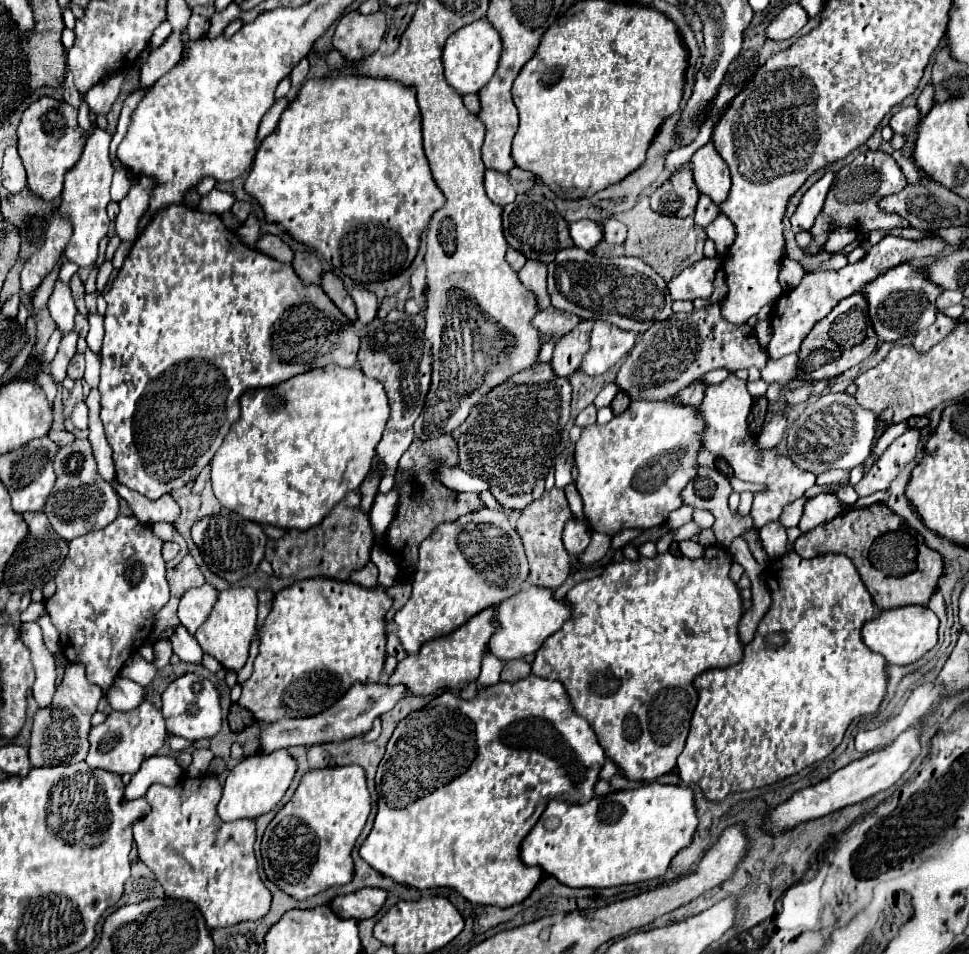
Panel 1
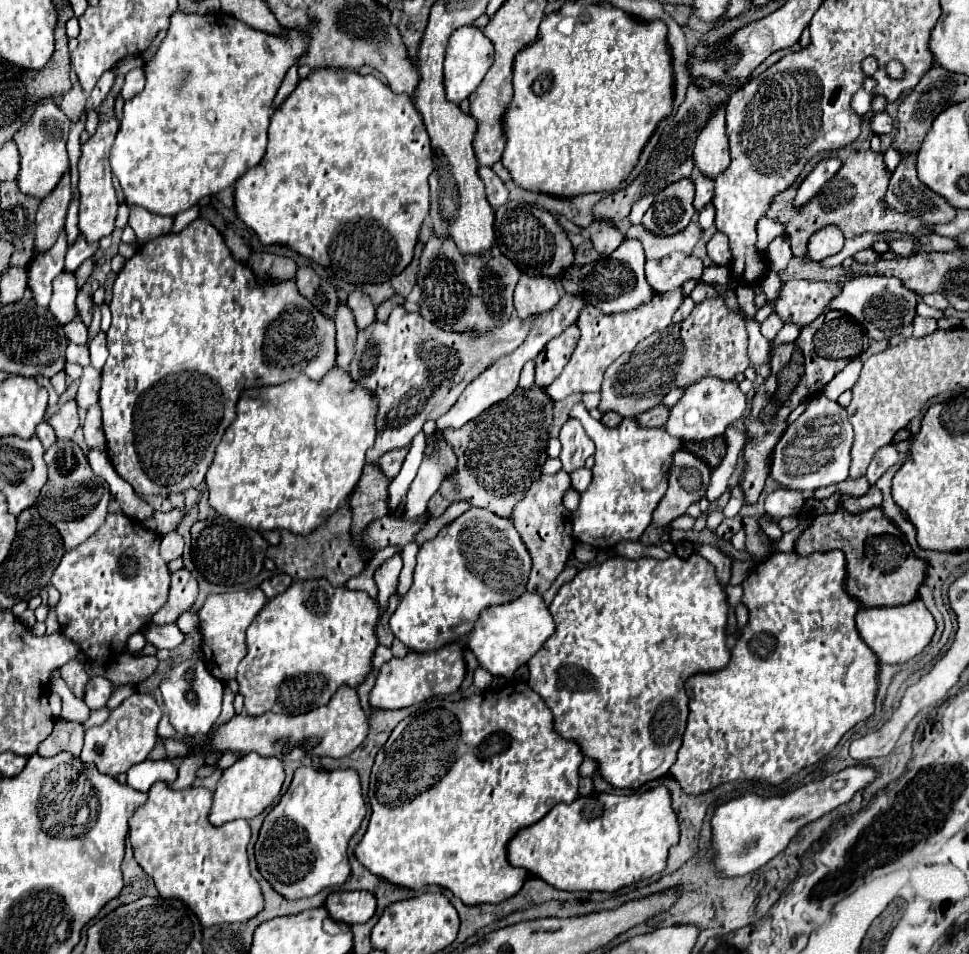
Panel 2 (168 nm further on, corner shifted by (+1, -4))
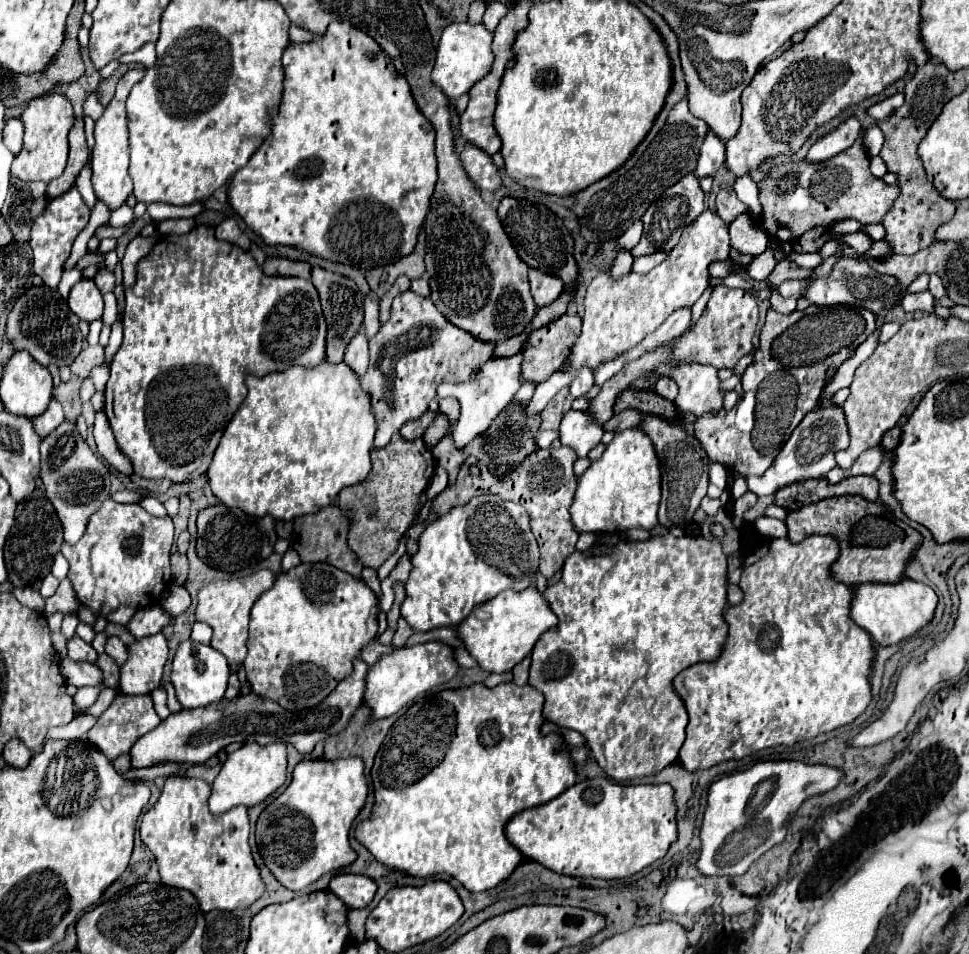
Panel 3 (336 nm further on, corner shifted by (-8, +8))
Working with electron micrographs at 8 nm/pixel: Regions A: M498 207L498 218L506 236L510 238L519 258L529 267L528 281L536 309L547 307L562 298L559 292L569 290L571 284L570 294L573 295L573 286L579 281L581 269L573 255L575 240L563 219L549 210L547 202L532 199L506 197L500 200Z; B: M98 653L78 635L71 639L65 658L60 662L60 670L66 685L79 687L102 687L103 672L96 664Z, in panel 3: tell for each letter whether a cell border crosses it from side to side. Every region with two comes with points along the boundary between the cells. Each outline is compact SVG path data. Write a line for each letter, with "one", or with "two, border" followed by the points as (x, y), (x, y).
A: two, border (529, 269), (535, 268), (556, 275), (563, 281), (563, 288), (565, 290)
B: two, border (66, 657), (75, 661), (95, 663)

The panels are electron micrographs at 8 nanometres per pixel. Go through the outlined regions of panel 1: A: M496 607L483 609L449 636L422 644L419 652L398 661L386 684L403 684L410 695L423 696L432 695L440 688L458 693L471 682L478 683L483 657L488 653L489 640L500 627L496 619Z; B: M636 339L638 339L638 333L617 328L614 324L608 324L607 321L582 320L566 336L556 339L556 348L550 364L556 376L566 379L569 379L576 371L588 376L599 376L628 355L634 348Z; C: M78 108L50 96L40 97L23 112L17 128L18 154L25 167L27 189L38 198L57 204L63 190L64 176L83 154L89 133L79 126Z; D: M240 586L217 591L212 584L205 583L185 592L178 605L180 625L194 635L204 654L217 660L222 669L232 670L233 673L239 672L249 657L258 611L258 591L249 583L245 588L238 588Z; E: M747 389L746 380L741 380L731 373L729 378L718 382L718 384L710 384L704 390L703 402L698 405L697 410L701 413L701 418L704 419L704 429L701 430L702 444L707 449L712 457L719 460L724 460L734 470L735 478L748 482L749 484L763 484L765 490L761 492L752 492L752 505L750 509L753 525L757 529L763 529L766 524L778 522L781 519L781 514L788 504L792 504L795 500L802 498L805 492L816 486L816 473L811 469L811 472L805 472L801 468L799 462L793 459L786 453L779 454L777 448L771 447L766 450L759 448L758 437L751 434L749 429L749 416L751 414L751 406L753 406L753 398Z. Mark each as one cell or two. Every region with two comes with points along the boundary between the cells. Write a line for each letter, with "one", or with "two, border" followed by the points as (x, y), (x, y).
A: one
B: two, border (594, 321), (590, 331), (587, 350), (577, 368), (578, 370)
C: one
D: two, border (218, 591), (210, 613), (194, 631), (194, 635)
E: one

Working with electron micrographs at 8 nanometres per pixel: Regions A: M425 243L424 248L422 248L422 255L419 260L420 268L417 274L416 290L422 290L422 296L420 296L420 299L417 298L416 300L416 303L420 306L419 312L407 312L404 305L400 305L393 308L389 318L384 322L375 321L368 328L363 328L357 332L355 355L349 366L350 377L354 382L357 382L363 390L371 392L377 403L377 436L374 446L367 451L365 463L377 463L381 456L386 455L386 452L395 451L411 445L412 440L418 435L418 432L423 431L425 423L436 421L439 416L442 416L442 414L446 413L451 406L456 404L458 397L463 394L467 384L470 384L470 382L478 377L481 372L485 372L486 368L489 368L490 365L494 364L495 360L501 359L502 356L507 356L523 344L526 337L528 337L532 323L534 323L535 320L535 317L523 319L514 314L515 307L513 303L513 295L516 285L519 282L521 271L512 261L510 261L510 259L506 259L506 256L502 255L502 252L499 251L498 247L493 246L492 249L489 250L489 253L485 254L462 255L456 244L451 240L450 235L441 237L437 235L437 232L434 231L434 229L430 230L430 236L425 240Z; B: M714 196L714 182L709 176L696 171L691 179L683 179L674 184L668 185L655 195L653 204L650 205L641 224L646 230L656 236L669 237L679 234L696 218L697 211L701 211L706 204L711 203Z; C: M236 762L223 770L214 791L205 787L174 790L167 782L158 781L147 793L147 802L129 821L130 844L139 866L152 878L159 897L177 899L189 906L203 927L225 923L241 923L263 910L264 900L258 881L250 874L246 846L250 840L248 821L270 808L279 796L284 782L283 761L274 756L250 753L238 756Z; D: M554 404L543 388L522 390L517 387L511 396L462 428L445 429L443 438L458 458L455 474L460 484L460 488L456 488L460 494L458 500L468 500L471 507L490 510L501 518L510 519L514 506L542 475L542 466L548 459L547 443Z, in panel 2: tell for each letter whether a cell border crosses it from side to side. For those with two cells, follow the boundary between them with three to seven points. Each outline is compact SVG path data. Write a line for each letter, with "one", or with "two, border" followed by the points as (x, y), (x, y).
A: two, border (419, 311), (437, 327), (455, 332), (487, 332), (502, 325), (513, 313)
B: two, border (691, 178), (694, 187), (692, 204), (697, 210)
C: two, border (213, 791), (207, 818), (214, 825), (221, 825), (238, 818), (243, 818), (246, 821)
D: one

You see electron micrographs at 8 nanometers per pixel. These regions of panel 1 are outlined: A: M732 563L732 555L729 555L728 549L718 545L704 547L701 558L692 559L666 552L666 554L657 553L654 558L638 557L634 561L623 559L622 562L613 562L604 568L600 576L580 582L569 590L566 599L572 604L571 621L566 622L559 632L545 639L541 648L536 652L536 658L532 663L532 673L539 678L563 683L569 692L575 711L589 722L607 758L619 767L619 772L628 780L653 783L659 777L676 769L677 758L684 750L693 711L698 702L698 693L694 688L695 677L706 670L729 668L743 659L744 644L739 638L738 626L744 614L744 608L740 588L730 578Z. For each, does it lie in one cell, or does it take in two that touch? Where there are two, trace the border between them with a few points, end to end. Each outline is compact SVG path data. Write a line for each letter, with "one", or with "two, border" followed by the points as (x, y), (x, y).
A: one

